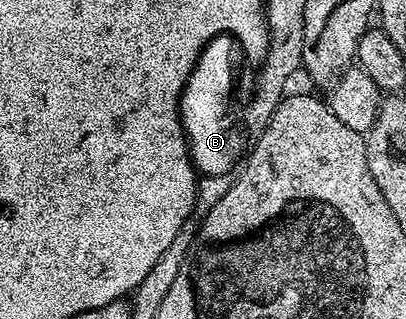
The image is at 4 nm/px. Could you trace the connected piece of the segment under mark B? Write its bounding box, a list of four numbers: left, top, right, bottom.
[180,34,244,179]

